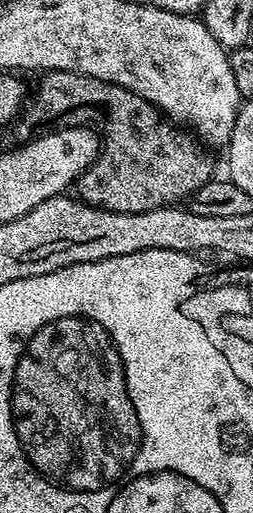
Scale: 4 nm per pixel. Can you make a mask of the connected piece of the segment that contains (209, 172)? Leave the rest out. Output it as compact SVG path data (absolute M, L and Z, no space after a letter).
M47 72L44 73L40 79L42 80L38 82L37 89L35 89L34 92L32 89L31 99L28 101L27 107L23 112L23 120L25 116L25 120L29 124L49 124L45 126L60 126L63 128L90 127L99 133L101 153L97 155L97 161L83 173L79 181L79 189L81 188L79 196L86 204L90 204L96 208L111 208L114 212L146 212L147 210L155 210L156 208L168 208L176 205L178 202L188 201L189 197L193 195L193 192L199 190L199 186L203 186L214 175L213 164L209 161L208 156L210 153L202 147L197 137L184 127L174 124L172 120L158 112L154 104L147 102L143 98L139 98L139 94L128 92L123 86L115 86L111 82L103 82L99 78L91 78L83 74L71 74L70 72Z

